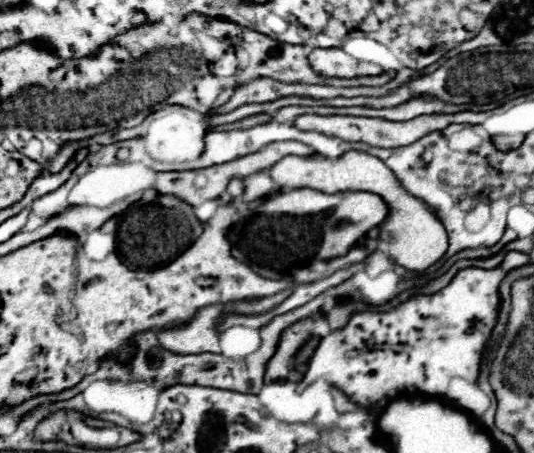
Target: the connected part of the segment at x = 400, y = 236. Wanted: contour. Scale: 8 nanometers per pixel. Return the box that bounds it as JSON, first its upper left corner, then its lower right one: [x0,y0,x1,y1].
[266,150,448,272]

